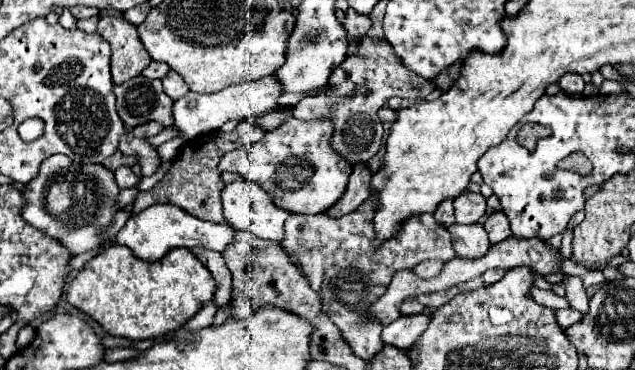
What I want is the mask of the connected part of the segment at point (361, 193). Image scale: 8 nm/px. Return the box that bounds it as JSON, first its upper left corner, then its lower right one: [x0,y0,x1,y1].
[328,162,372,218]

